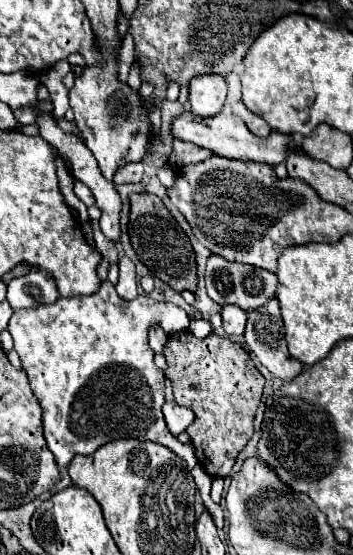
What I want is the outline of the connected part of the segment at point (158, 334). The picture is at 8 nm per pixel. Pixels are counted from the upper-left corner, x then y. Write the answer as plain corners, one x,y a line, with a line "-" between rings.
153,328
153,330
149,332
149,346
153,348
153,352
163,354
165,344
167,344
167,336
165,336
165,332
163,332
161,328

